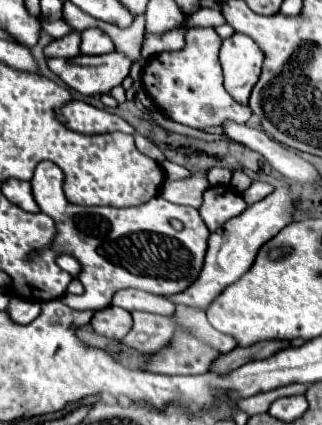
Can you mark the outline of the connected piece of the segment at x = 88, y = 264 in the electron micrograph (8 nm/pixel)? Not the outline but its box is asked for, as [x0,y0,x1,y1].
[30,162,247,310]

